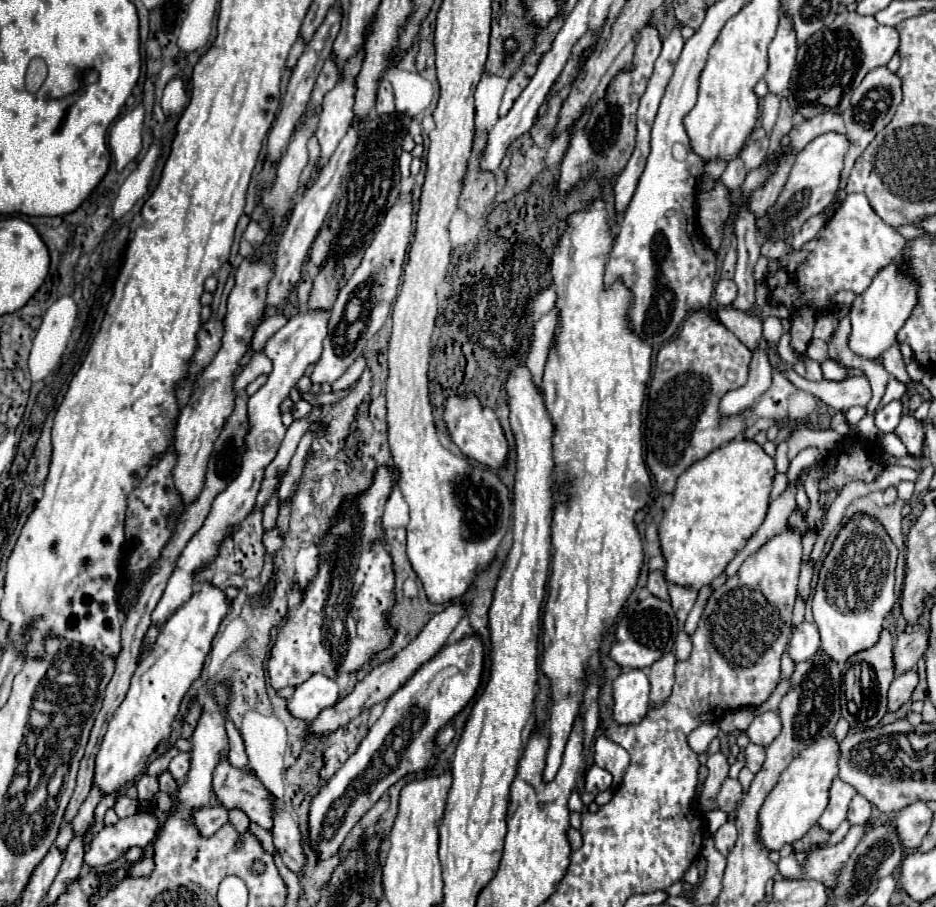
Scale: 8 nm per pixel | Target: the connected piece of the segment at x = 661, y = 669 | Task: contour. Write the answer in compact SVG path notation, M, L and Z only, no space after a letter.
M665 653L659 661L649 667L649 681L651 681L651 703L659 705L671 695L673 687L673 669L675 669L675 655Z

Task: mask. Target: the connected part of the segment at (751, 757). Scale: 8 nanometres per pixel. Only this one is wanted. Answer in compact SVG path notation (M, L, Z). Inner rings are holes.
M749 743L747 749L745 749L745 761L747 761L747 767L749 771L757 773L765 761L765 749L761 745L755 745L755 743Z

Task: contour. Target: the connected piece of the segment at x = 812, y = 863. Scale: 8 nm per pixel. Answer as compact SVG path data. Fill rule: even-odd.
M870 820L864 825L851 826L845 838L837 845L822 848L807 857L805 867L799 867L793 855L783 857L779 861L779 873L783 877L791 879L817 879L827 889L833 889L839 879L839 871L847 863L851 853L854 851L860 839L864 836L865 830L872 825Z

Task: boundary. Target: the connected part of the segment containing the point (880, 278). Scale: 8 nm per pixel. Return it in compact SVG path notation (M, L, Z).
M893 261L879 275L873 279L869 289L859 295L851 305L851 335L849 335L849 349L867 361L875 361L885 353L897 339L897 331L903 327L907 317L911 315L913 307L917 305L917 283L909 277L899 273L901 261Z

